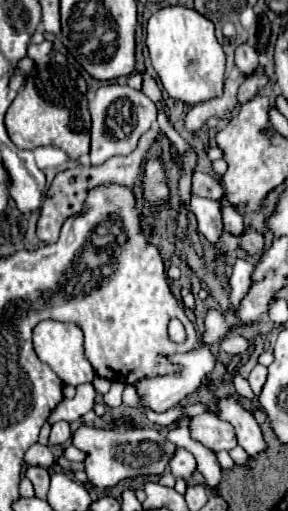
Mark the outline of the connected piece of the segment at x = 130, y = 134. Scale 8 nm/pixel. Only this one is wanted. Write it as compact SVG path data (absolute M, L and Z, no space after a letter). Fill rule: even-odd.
M104 84L98 88L96 98L90 102L90 114L92 114L90 162L102 164L112 156L130 154L136 148L140 134L146 132L156 120L156 106L148 96L142 94L142 90L130 88L128 84Z

